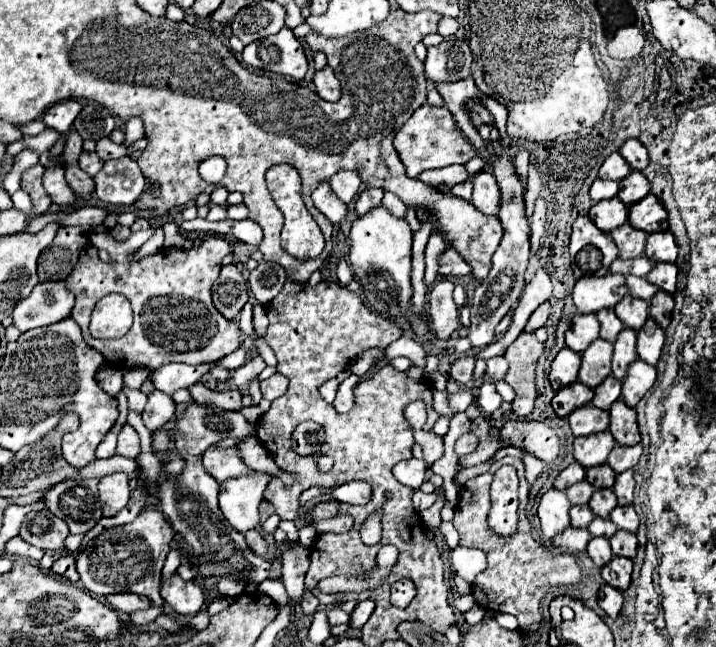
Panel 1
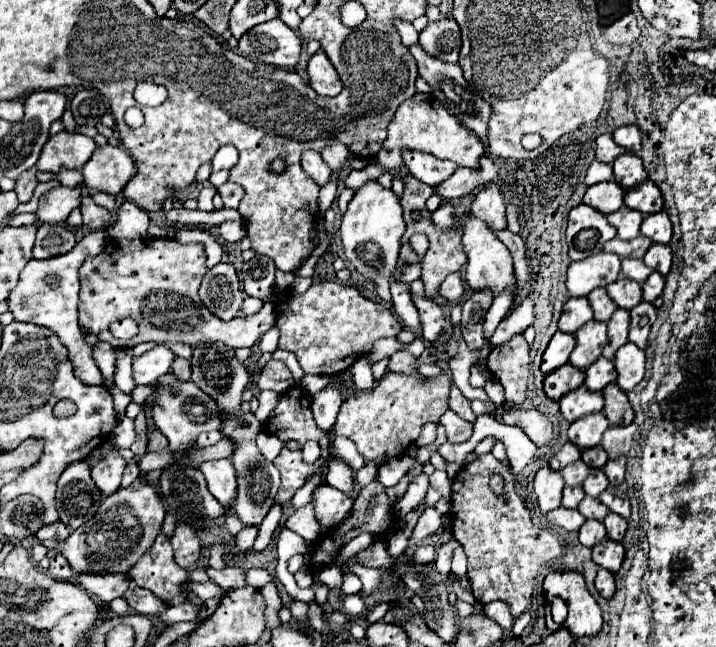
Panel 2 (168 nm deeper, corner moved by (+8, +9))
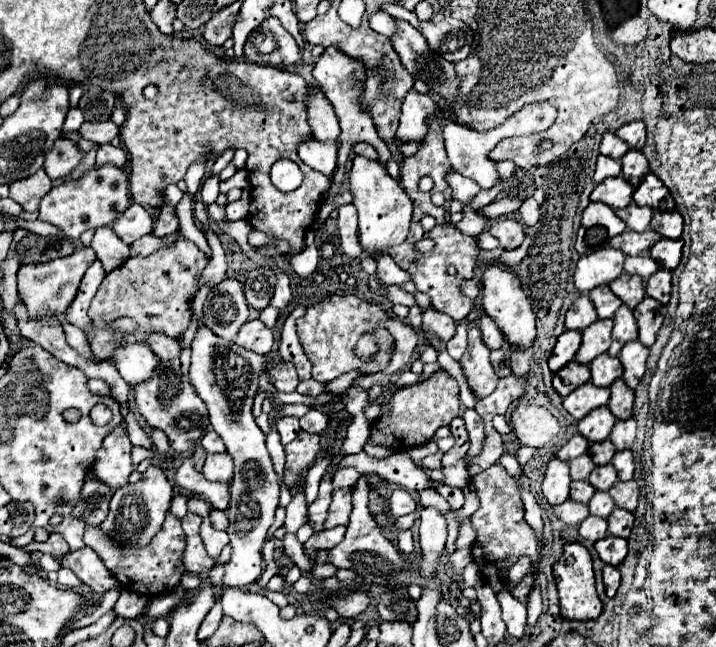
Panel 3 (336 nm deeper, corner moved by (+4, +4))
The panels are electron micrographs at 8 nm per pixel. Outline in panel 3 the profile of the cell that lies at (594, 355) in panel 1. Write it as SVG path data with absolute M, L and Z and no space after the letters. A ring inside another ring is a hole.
M598 319L582 331L582 345L576 353L576 361L588 365L598 355L606 353L612 339L612 319Z

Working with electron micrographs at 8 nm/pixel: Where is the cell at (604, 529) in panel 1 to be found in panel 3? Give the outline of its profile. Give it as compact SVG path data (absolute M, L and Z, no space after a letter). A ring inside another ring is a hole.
M596 491L592 501L588 501L588 507L590 507L590 513L592 515L598 515L598 517L608 517L612 511L614 511L614 503L612 503L612 497L608 493L600 493Z

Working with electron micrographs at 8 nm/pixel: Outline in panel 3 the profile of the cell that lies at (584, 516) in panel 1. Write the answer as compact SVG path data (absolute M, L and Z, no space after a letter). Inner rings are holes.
M572 481L570 483L570 497L578 503L588 503L596 489L592 489L590 481Z

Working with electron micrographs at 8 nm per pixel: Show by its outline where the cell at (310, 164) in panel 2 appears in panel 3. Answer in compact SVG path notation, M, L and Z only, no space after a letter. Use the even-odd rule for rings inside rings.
M308 137L308 141L304 141L300 145L298 155L308 167L312 167L324 175L332 175L336 169L336 151L338 151L338 145L334 141L324 145L324 143L316 141L314 137Z

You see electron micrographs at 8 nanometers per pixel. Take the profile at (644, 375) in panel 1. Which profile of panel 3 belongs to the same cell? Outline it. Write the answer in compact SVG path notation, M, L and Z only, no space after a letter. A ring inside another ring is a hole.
M628 341L622 351L620 351L620 361L624 365L624 375L622 379L630 389L636 389L644 371L646 371L646 357L648 357L648 347L642 345L640 341Z

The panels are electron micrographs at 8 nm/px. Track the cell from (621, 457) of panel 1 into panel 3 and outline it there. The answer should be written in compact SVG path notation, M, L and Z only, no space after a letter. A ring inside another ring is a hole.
M630 417L630 419L618 419L608 439L616 445L618 451L632 447L632 443L636 439L636 419L634 417Z

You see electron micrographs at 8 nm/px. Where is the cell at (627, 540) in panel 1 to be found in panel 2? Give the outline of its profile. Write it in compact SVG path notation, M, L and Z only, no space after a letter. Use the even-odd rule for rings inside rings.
M610 512L606 518L604 518L604 526L606 526L606 532L608 532L608 538L614 540L614 542L622 542L624 534L626 534L626 520L622 516L616 516L614 512Z

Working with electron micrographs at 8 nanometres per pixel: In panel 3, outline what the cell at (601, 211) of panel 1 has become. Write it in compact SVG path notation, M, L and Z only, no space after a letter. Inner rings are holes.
M608 177L608 181L602 181L596 185L590 199L602 201L612 209L620 209L632 203L632 193L634 193L634 187L628 185L628 181L624 181L622 177Z

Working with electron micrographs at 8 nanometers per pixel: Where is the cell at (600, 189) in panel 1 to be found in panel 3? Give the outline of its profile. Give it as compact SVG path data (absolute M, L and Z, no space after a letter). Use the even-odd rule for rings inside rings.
M600 155L596 161L596 171L594 171L594 181L600 183L606 177L618 177L622 173L622 165L616 159L610 159L606 155Z

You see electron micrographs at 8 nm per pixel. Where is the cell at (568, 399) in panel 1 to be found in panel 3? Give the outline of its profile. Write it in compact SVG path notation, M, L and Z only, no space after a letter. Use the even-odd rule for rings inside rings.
M570 361L566 367L562 367L552 383L554 383L554 389L566 397L568 393L572 393L574 389L578 389L580 385L588 383L590 381L590 367L588 365L580 365L578 361Z

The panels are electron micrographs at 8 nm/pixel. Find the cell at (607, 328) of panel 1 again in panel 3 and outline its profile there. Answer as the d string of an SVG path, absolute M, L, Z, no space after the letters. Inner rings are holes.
M598 285L596 289L592 289L590 299L596 307L596 313L600 319L608 319L616 313L616 309L622 305L622 301L610 291L608 285Z

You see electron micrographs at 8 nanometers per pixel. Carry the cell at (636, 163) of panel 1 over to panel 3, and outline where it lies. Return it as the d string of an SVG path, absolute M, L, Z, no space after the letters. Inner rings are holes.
M632 121L632 123L626 123L622 125L616 135L624 141L628 141L628 145L632 149L642 149L644 143L646 143L646 125L644 121Z

